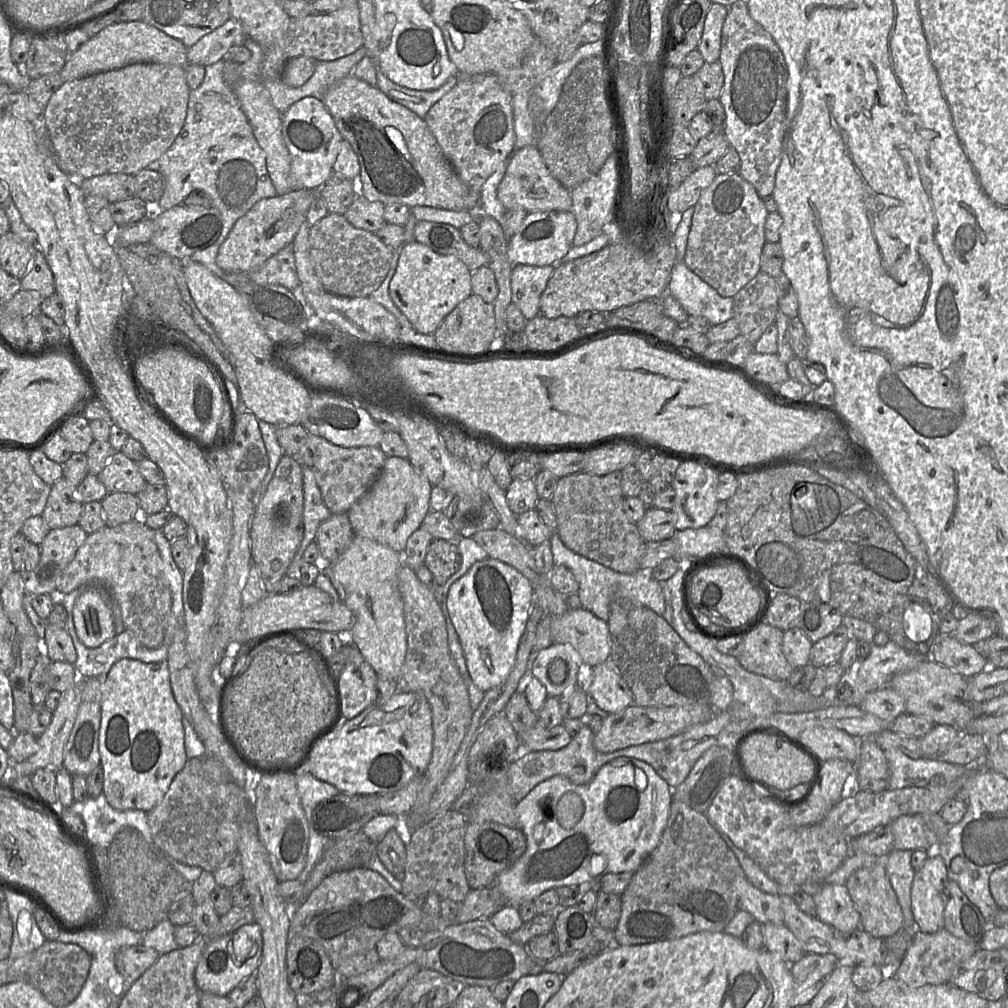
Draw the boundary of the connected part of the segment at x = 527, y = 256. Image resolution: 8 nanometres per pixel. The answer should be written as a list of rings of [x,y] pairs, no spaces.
[[[536,211],[527,213],[518,231],[509,239],[507,256],[512,266],[546,266],[563,258],[573,244],[577,223],[571,211]]]

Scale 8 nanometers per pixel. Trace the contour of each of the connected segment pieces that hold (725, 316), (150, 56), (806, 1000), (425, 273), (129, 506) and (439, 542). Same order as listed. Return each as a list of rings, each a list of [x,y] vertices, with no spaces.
[[[675,263],[668,293],[680,303],[688,315],[702,316],[711,325],[723,323],[734,317],[733,298],[721,296],[684,263]]]
[[[143,20],[115,23],[90,37],[76,52],[70,54],[60,75],[64,83],[135,63],[169,64],[186,69],[187,49],[181,41]]]
[[[813,953],[789,963],[794,986],[793,1007],[809,1004],[837,965],[838,960],[833,955]]]
[[[413,240],[401,246],[389,293],[393,302],[408,318],[415,330],[434,334],[444,318],[472,294],[471,271],[457,257],[435,252]]]
[[[108,493],[101,501],[105,526],[116,527],[134,520],[137,513],[137,496],[130,493]]]
[[[433,539],[424,559],[425,567],[438,585],[443,585],[459,569],[460,562],[456,542],[445,539]]]

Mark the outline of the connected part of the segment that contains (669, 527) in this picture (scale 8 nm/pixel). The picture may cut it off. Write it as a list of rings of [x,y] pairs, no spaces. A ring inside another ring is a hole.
[[[654,506],[647,509],[644,517],[636,525],[645,542],[669,539],[677,531],[673,525],[671,510],[663,510]]]

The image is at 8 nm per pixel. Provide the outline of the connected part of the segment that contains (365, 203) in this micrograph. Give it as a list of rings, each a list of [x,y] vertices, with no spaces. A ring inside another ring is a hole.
[[[357,196],[344,217],[354,227],[375,233],[387,223],[384,209],[385,205],[380,201],[370,201]]]

